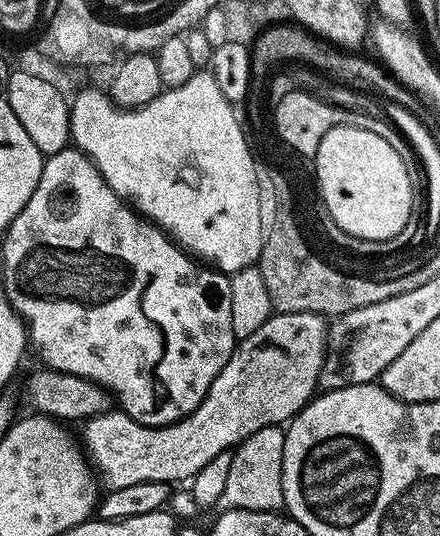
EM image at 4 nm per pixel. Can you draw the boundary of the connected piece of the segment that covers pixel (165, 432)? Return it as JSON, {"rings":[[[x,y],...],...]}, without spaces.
{"rings":[[[274,312],[272,317],[267,319],[267,323],[263,323],[263,327],[259,327],[259,331],[255,331],[249,337],[240,338],[239,344],[234,348],[231,359],[227,359],[227,363],[223,367],[223,371],[219,371],[219,375],[215,375],[215,383],[211,383],[211,387],[207,391],[207,395],[203,399],[203,403],[199,403],[199,407],[195,407],[195,411],[191,411],[191,415],[187,415],[183,419],[179,419],[170,425],[144,425],[135,419],[131,419],[131,415],[120,411],[110,411],[100,413],[94,417],[90,417],[84,422],[85,441],[83,437],[83,448],[95,470],[96,476],[99,478],[100,484],[106,490],[119,489],[123,487],[134,486],[135,483],[151,483],[152,481],[164,481],[175,483],[175,481],[192,482],[193,476],[199,471],[203,471],[203,466],[211,463],[211,459],[215,459],[215,455],[220,453],[228,453],[237,448],[241,442],[246,441],[251,435],[255,435],[255,431],[263,431],[263,427],[271,427],[272,425],[284,426],[286,423],[296,417],[304,405],[308,405],[311,398],[318,392],[318,381],[321,375],[321,369],[324,367],[326,355],[326,336],[327,321],[320,313],[279,313]]]}

